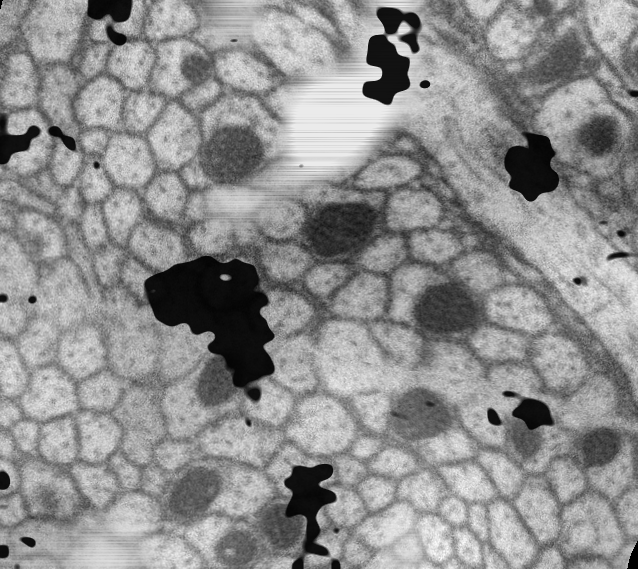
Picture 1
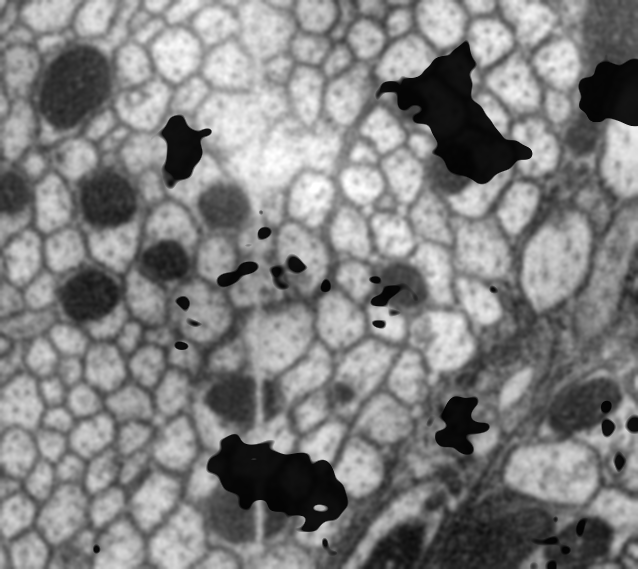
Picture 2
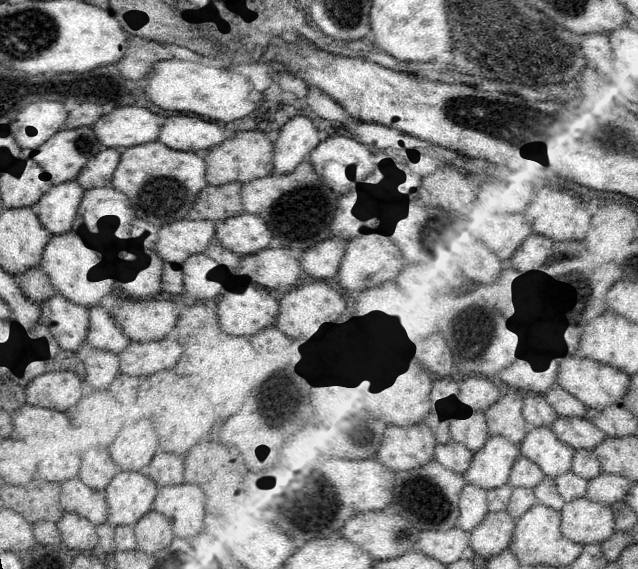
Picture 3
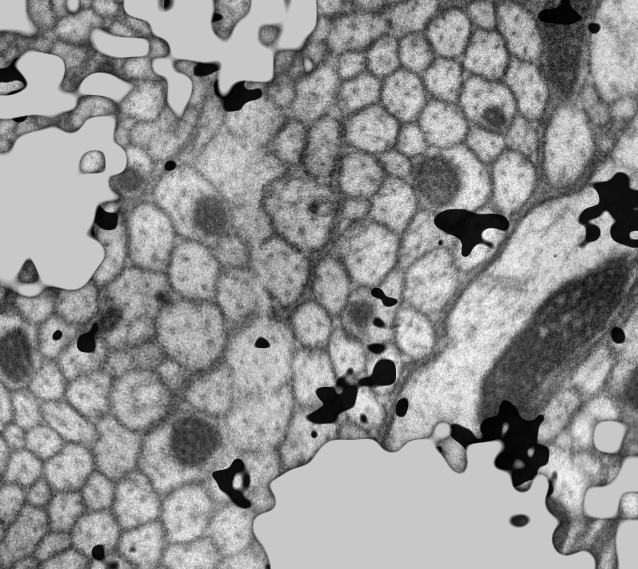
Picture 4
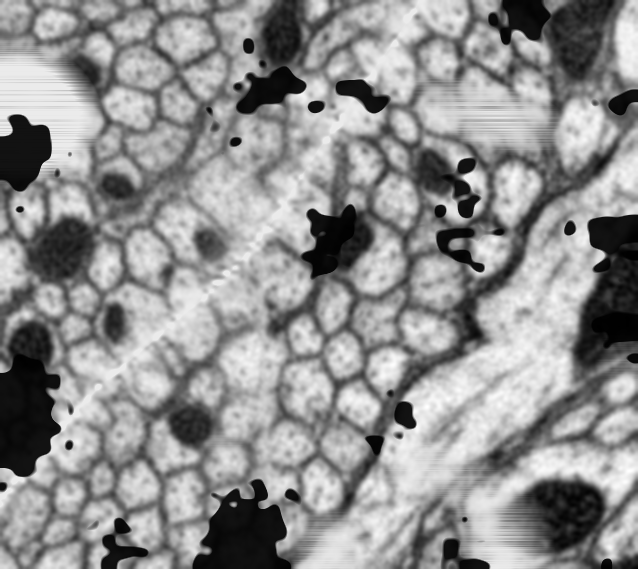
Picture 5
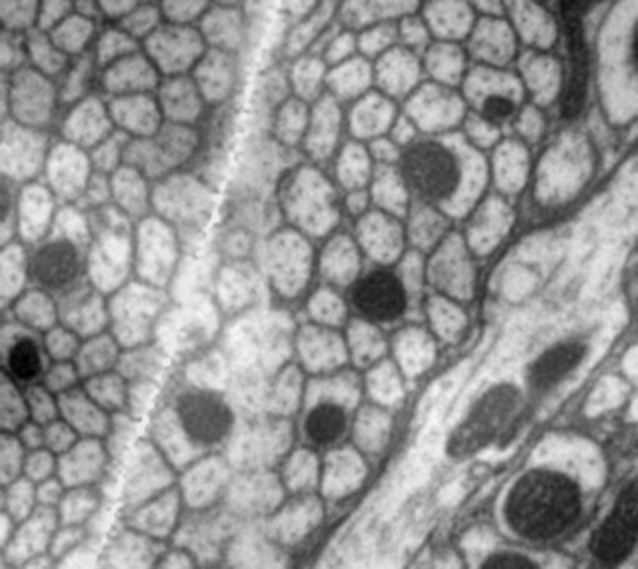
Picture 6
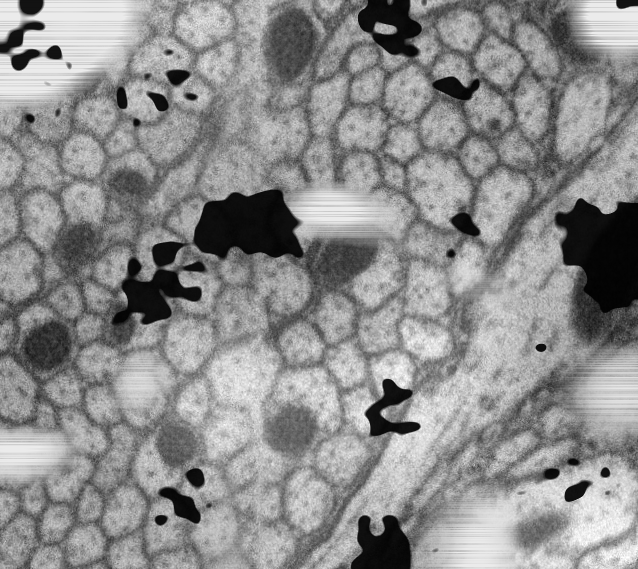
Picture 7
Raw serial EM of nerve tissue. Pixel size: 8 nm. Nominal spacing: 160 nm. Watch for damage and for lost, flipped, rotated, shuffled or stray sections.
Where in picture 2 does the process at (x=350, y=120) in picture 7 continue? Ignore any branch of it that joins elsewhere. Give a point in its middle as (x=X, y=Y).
(x=384, y=130)

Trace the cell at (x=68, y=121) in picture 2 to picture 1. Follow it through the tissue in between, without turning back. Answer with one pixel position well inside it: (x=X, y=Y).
(x=50, y=495)

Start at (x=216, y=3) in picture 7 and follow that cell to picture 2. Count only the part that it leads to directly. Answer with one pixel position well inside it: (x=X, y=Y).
(x=176, y=55)

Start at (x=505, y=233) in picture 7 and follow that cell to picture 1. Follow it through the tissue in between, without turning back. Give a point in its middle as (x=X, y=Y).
(x=240, y=68)

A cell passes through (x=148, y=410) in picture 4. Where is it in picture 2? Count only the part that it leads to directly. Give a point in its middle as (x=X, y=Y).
(x=173, y=393)

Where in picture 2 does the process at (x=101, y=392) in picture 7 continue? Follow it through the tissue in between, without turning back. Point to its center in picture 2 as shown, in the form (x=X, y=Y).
(x=146, y=365)

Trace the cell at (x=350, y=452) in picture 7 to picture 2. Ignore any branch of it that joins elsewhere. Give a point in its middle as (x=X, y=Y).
(x=387, y=422)

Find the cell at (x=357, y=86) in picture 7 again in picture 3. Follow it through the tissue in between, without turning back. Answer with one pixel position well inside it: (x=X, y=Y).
(x=103, y=329)

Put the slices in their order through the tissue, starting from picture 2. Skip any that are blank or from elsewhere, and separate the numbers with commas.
2, 3, 1, 6, 4, 5, 7

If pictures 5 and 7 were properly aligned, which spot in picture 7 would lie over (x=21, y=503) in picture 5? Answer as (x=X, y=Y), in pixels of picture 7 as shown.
(x=15, y=525)

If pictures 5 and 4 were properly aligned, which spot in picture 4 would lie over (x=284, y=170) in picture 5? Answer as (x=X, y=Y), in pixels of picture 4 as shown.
(x=289, y=147)

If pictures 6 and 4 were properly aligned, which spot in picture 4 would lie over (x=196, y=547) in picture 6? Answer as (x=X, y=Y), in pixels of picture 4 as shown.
(x=194, y=568)

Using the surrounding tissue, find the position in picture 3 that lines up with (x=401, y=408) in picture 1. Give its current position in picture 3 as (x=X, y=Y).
(x=466, y=343)

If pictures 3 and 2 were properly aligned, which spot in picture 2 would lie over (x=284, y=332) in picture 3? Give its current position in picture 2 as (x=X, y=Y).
(x=279, y=230)

